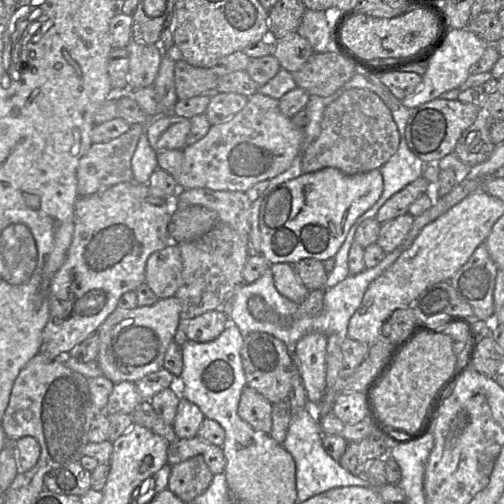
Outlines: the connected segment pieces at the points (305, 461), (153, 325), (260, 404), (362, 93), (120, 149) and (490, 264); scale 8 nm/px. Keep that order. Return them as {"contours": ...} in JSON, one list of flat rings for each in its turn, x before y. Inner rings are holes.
{"contours":[[[309,406,292,413,283,446,292,455,296,465,297,503,304,502,317,494,336,487,359,486,372,488,369,481,350,473,325,451,322,445,322,436,319,420,313,411,313,407]],[[176,297,161,298,151,306,137,306,134,309,116,308,95,332,99,337,99,351,94,360,103,376,114,384,136,382,144,376,163,368,164,357,174,340,181,322,181,305]],[[246,385,240,396,239,416,255,430,270,434,272,429,272,403,254,388]],[[363,88,342,89,340,92,338,92,337,98,326,107,321,121,321,129,319,135,311,142,306,142,304,135,304,143,302,146,302,151,300,153,300,164,302,173,311,173,326,167,337,168,345,174,360,174,373,169,379,169,396,153,399,147,399,143,400,135,398,127,392,117,391,111,377,94]],[[146,124,131,125,121,136,104,143,93,143,80,159,76,176,79,196,89,196,120,183,133,182,131,159]],[[482,242,448,280,457,295,473,308,479,320,486,320,494,314,493,293,498,271,485,242]]]}

